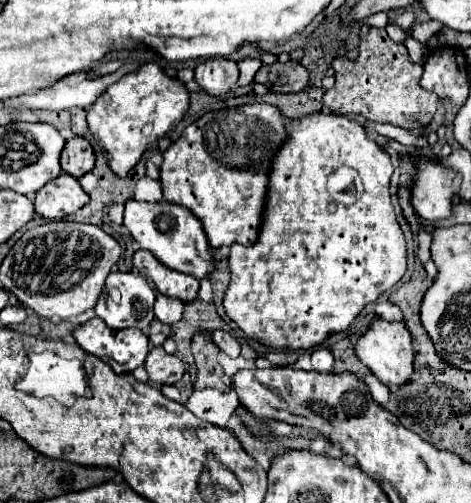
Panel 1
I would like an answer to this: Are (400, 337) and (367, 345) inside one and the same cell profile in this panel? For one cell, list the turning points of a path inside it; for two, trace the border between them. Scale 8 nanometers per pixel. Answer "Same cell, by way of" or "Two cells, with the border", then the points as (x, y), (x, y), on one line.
Same cell, by way of (384, 347)

